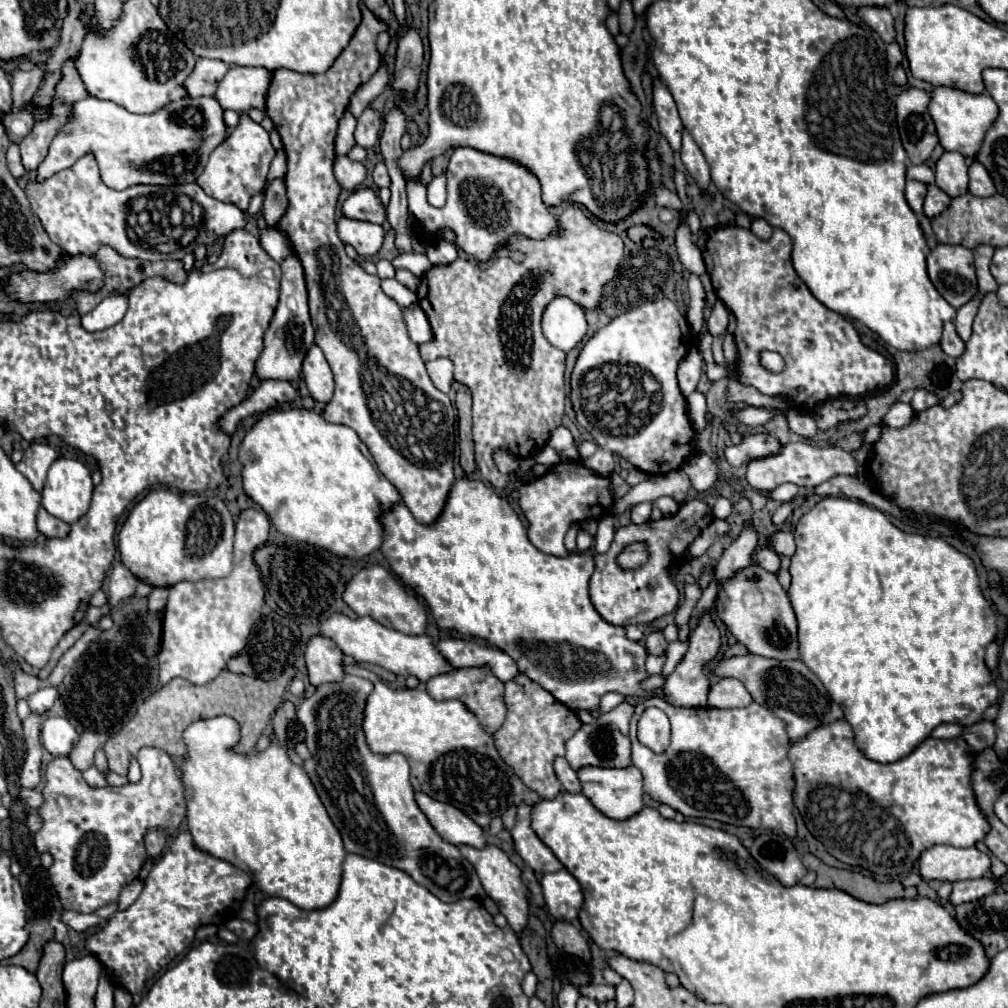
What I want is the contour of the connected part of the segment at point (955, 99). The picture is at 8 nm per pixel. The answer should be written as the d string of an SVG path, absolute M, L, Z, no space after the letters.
M934 87L934 91L930 93L928 113L934 119L936 133L938 133L938 139L942 139L940 143L944 151L956 151L956 153L962 153L964 157L974 157L982 145L982 139L988 127L998 117L998 107L992 101L992 97L986 93L974 95L954 87Z

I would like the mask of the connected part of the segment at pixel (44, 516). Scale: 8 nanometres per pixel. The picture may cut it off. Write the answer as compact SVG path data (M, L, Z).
M44 507L38 509L38 515L36 515L36 527L42 535L46 537L66 537L68 531L70 531L70 525L52 517Z

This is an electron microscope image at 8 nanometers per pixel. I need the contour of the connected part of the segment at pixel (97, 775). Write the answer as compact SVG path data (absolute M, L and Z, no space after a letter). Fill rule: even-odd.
M90 767L88 771L84 771L84 779L90 787L104 787L106 785L106 777L96 767Z

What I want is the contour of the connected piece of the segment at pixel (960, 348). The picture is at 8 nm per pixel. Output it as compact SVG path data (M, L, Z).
M946 323L944 325L944 333L942 333L942 341L940 347L944 349L944 353L948 353L952 359L958 359L964 353L964 341L958 337L954 323Z

